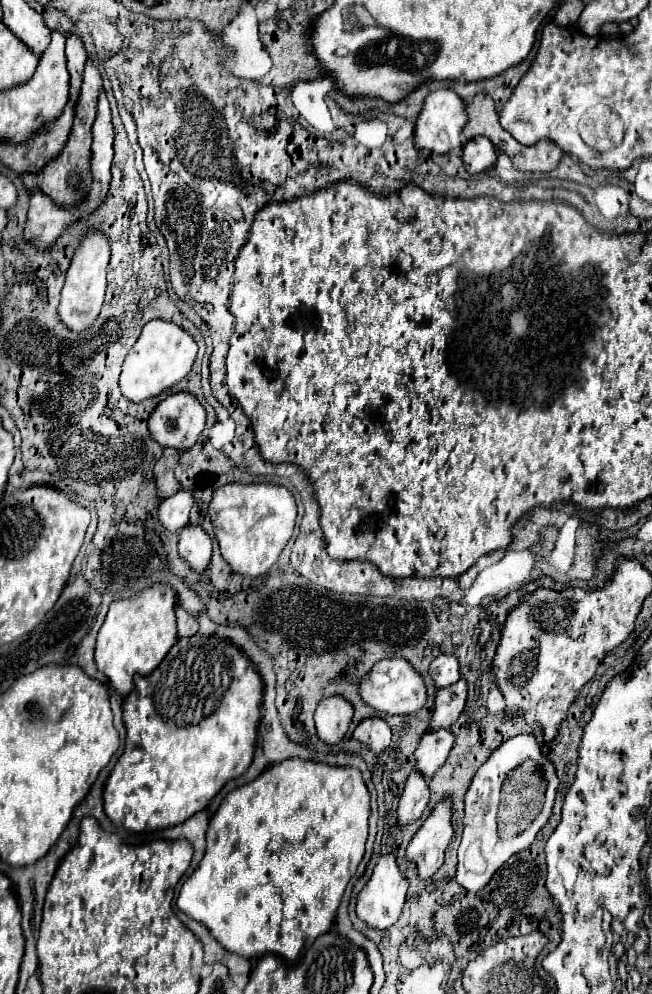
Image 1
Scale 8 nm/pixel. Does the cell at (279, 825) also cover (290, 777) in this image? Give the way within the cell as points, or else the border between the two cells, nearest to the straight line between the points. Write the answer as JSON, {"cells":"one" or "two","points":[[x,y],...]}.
{"cells":"one","points":[[281,801]]}

